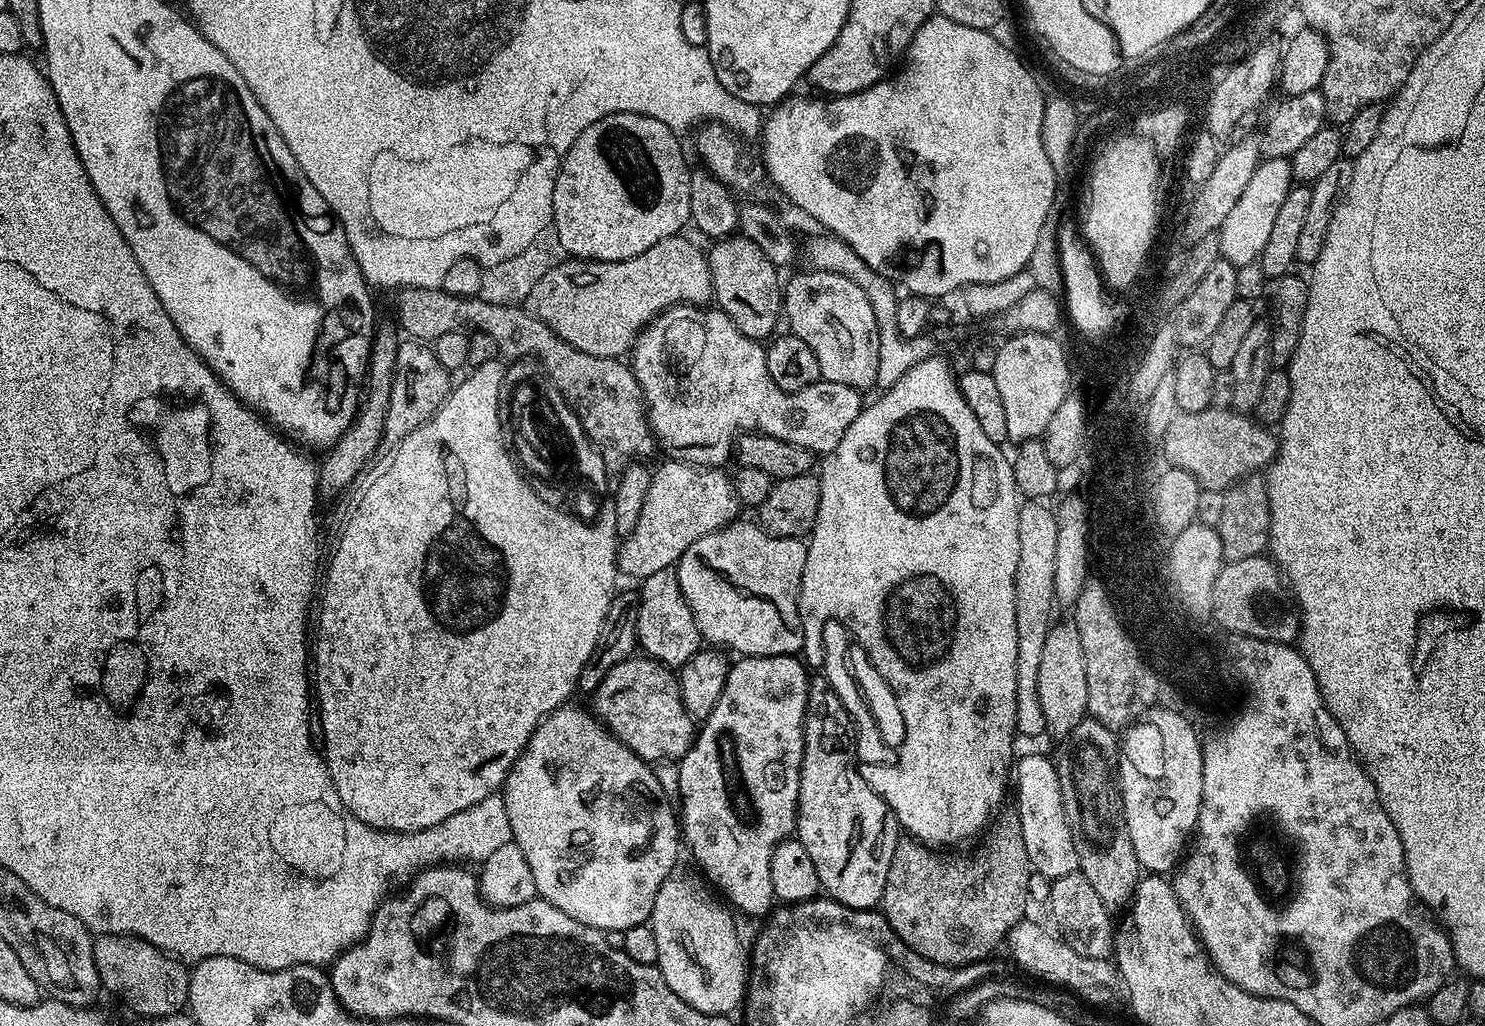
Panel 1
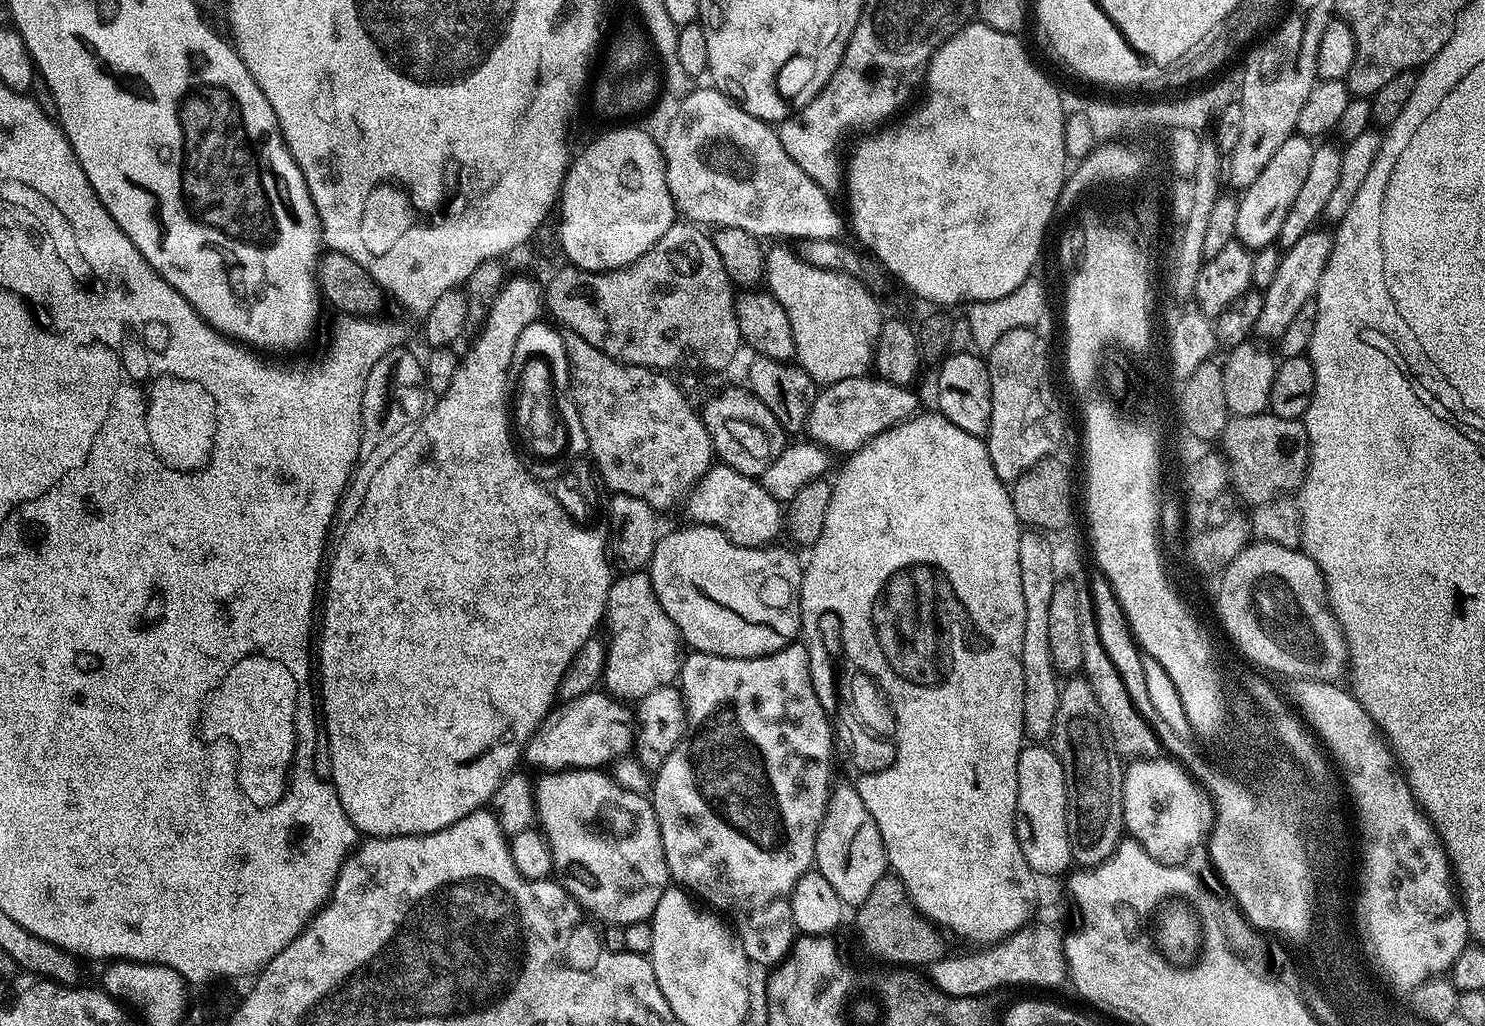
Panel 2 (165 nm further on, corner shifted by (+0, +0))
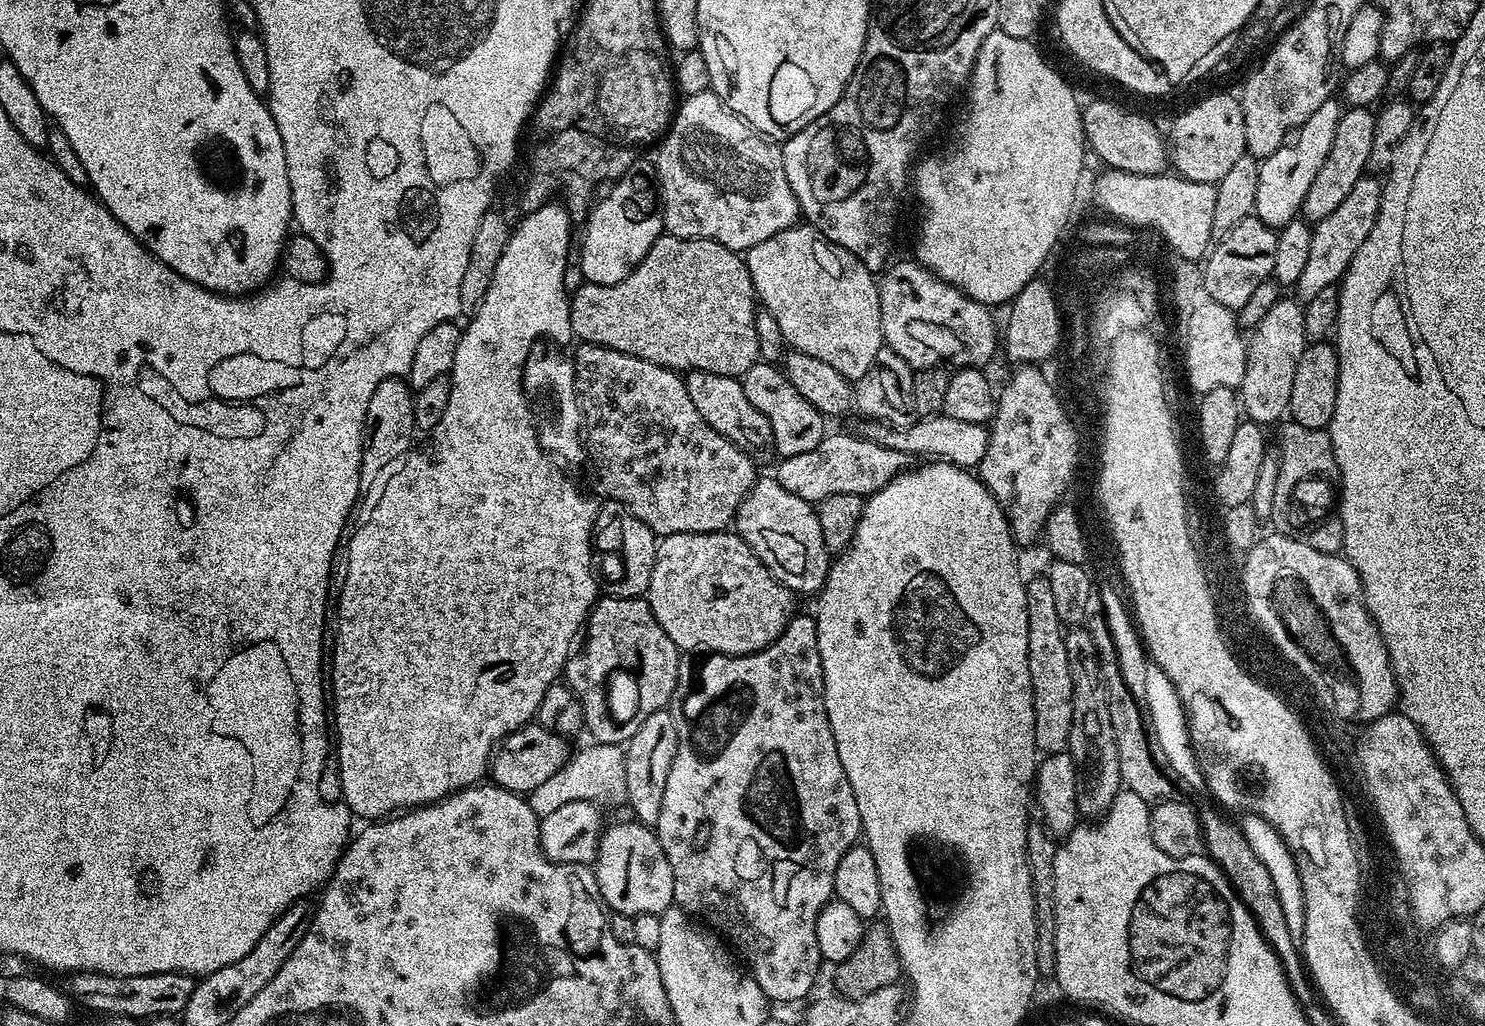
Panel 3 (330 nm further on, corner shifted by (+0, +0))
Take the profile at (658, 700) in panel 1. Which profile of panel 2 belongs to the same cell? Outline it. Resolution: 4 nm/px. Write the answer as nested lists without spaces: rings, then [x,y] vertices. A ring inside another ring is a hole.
[[[593,690],[553,707],[528,739],[523,759],[539,770],[600,770],[603,764],[608,766],[620,757],[627,757],[633,751],[637,735],[633,709],[607,691]]]

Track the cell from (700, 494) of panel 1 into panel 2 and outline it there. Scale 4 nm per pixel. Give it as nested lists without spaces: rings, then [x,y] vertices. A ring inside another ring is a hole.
[[[713,466],[692,488],[686,503],[692,507],[692,520],[698,524],[709,524],[712,528],[721,528],[728,534],[729,540],[734,544],[741,544],[747,548],[759,548],[773,543],[772,540],[782,532],[782,504],[775,500],[766,489],[762,487],[759,479],[744,476],[738,470],[727,466]]]

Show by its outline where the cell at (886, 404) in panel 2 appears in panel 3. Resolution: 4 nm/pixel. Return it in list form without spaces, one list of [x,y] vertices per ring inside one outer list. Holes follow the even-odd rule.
[[[943,414],[913,419],[907,428],[893,428],[879,422],[868,422],[865,425],[863,435],[876,444],[886,446],[890,450],[909,453],[913,457],[935,458],[937,461],[957,464],[959,468],[969,470],[975,469],[984,461],[988,449],[989,429],[985,425],[958,422],[958,418]]]

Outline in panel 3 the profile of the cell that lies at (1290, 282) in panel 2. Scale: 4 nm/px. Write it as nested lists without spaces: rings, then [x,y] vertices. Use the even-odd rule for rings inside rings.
[[[1364,175],[1358,182],[1354,182],[1354,190],[1350,190],[1346,199],[1327,218],[1322,218],[1322,222],[1314,225],[1310,240],[1310,254],[1306,266],[1302,269],[1302,276],[1294,286],[1294,292],[1297,292],[1295,295],[1301,301],[1314,298],[1314,294],[1318,294],[1323,288],[1339,285],[1344,279],[1344,271],[1350,266],[1354,254],[1358,254],[1358,246],[1366,242],[1374,226],[1380,209],[1381,187],[1381,181],[1375,175]]]

